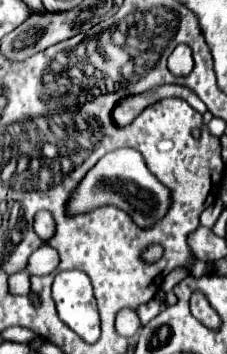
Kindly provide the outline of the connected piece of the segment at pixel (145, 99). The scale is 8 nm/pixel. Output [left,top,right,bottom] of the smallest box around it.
[112,84,208,126]

